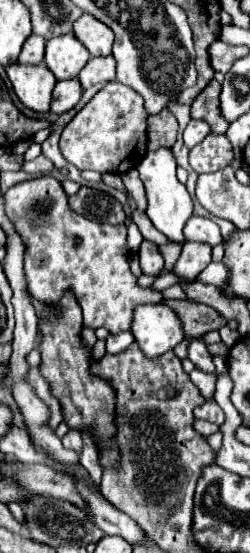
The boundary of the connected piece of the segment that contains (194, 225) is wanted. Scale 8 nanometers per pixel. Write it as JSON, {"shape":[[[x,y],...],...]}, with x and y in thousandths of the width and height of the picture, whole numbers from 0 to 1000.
{"shape":[[[764,391],[732,412],[732,423],[748,427],[756,438],[828,438],[844,445],[892,438],[876,409],[812,391]]]}

